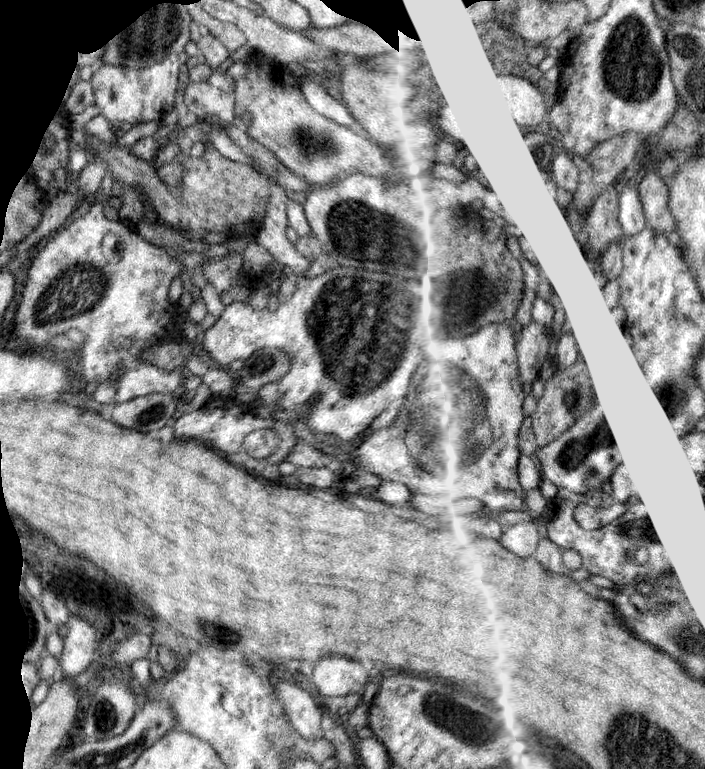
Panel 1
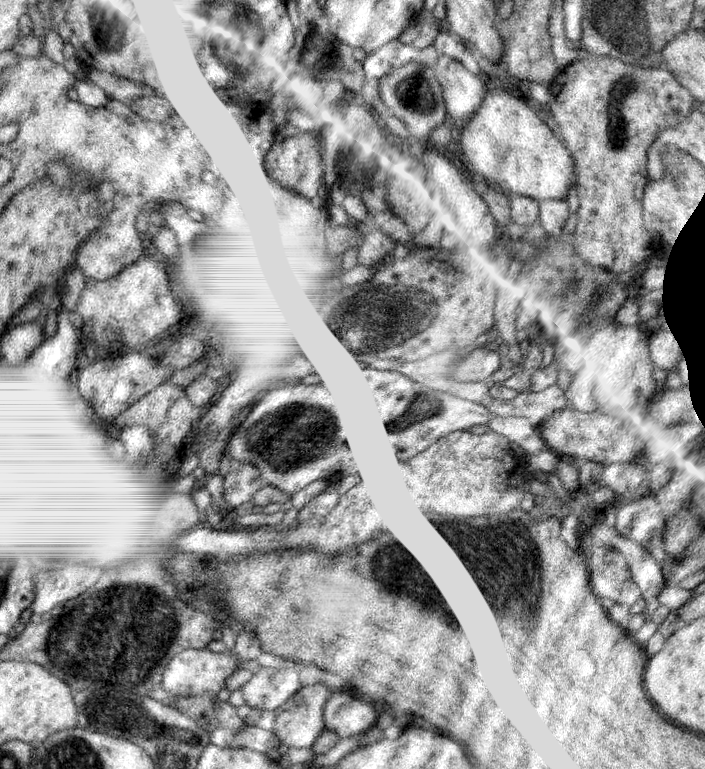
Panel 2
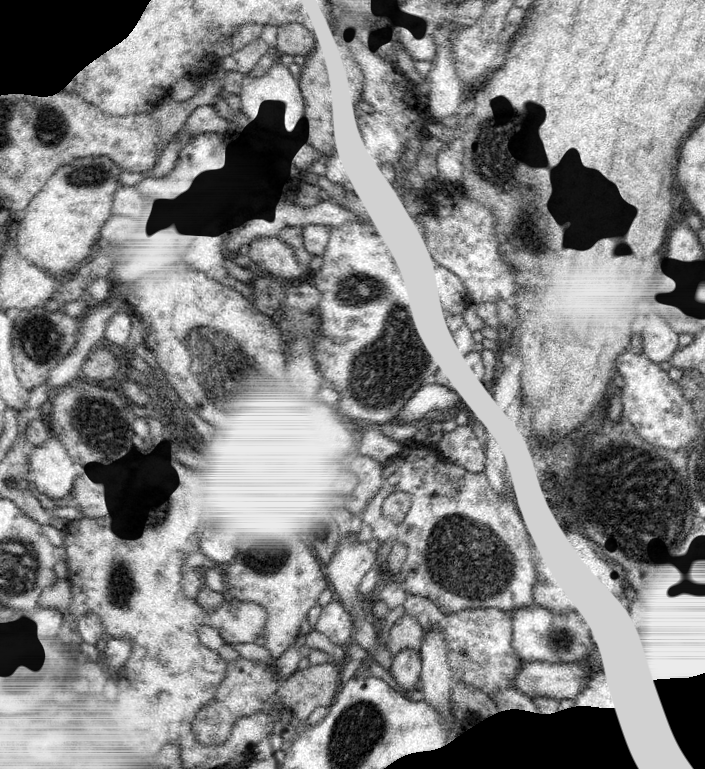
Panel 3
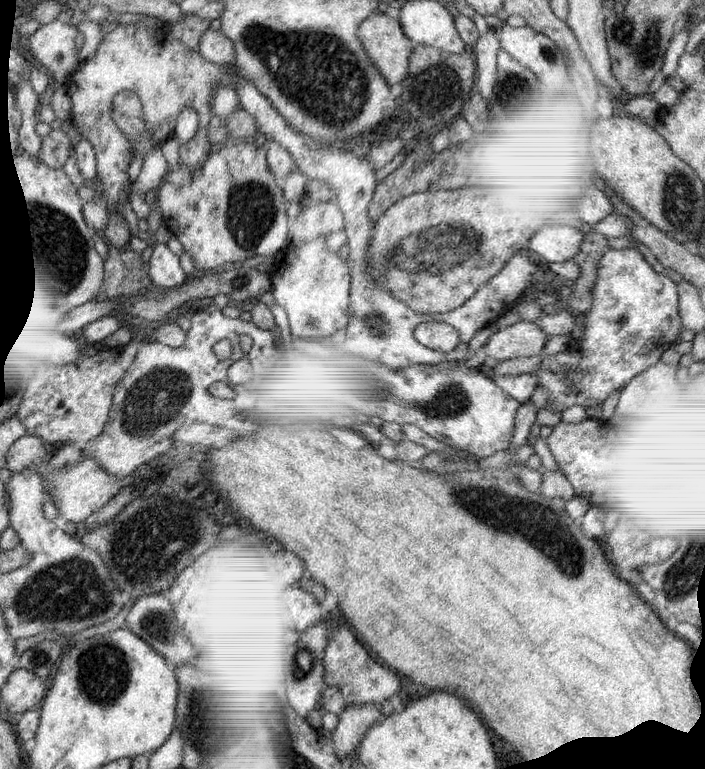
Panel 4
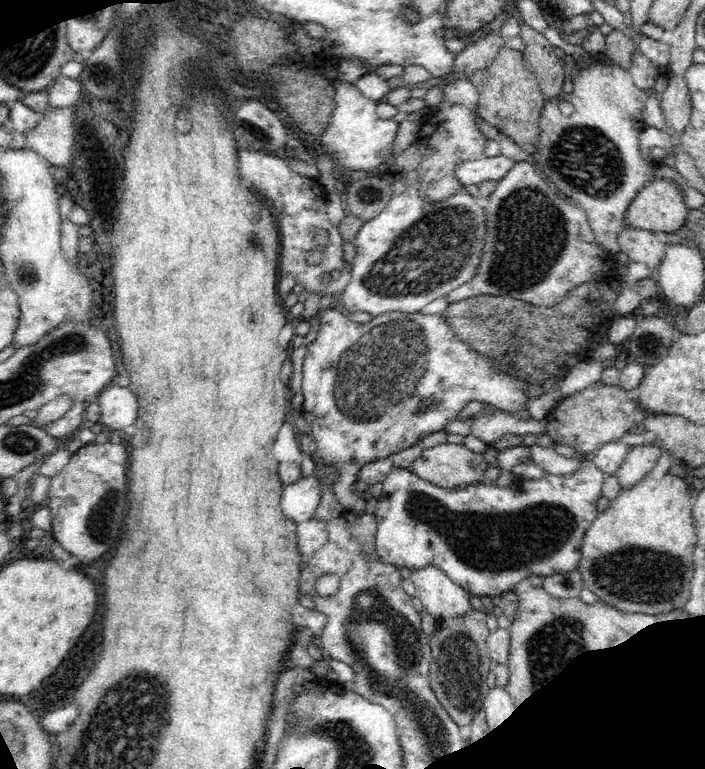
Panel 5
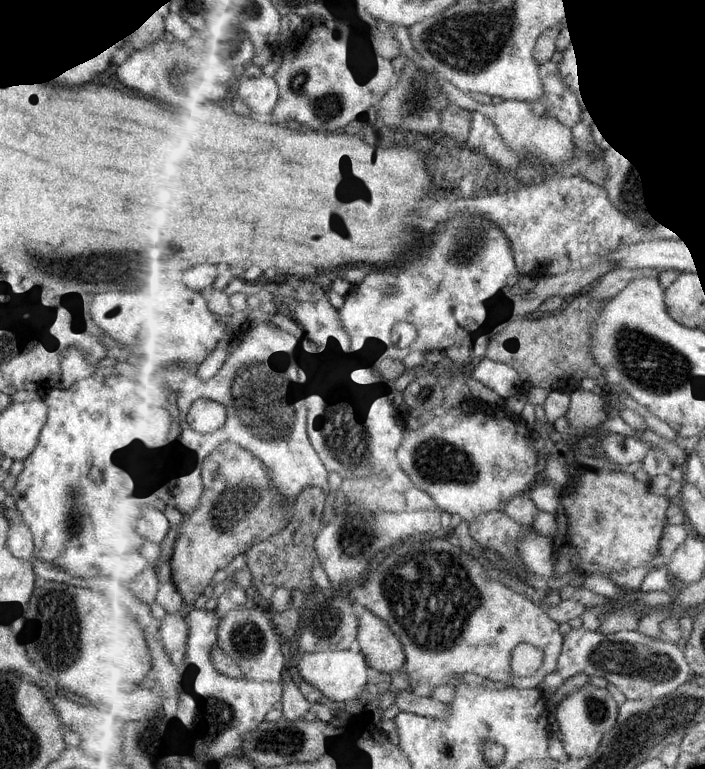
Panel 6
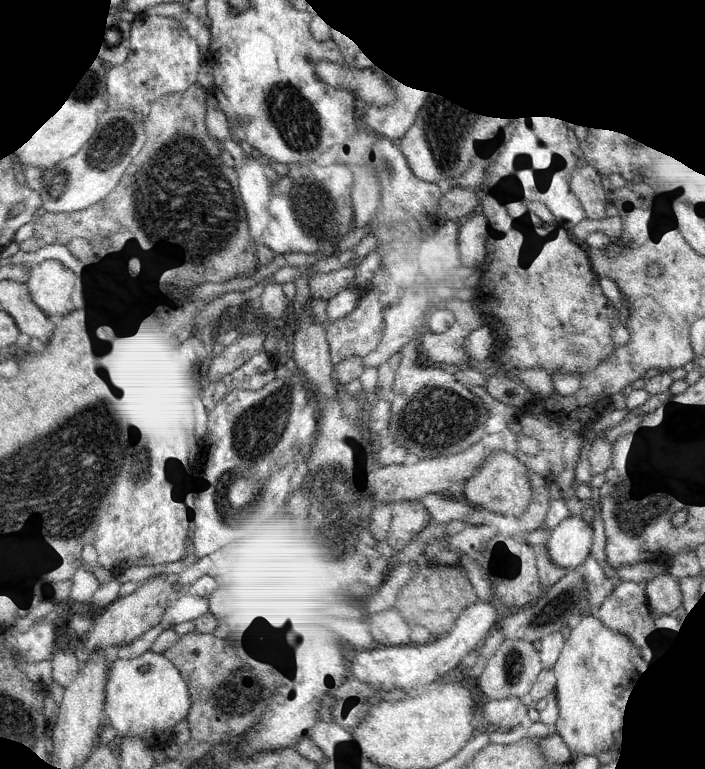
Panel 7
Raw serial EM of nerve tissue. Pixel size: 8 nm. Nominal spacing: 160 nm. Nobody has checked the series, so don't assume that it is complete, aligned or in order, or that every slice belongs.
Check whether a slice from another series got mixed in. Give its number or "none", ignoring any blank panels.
none

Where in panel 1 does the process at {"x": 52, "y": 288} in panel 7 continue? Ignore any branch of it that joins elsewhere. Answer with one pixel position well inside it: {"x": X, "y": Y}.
{"x": 335, "y": 677}

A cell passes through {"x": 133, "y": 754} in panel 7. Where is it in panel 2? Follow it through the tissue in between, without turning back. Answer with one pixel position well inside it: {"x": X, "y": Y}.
{"x": 666, "y": 349}

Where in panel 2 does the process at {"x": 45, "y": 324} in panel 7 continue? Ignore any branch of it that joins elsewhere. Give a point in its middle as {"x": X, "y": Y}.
{"x": 300, "y": 720}

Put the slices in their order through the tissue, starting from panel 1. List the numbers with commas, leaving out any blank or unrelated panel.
1, 5, 6, 4, 3, 2, 7

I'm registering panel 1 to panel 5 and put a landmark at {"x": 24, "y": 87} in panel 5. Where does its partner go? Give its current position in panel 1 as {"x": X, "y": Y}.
{"x": 41, "y": 631}

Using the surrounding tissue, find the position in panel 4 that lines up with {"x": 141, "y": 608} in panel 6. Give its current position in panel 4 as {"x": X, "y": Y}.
{"x": 598, "y": 184}

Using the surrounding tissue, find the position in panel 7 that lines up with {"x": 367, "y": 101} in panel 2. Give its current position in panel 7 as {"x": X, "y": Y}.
{"x": 520, "y": 616}

